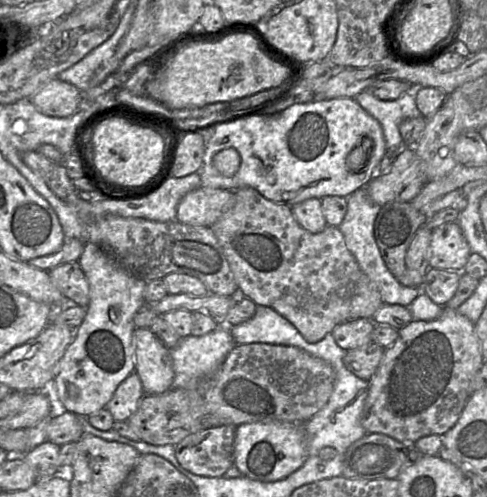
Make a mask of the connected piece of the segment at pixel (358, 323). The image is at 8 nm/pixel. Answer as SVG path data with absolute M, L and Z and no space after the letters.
M358 318L338 324L332 335L339 347L345 351L363 347L372 341L375 322L368 318Z

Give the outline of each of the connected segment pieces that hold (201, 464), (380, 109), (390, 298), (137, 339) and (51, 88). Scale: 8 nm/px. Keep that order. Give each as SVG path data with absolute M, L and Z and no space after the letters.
M221 425L188 435L175 445L177 460L194 474L222 477L234 464L236 427Z
M364 90L354 99L380 123L387 149L403 149L405 145L399 130L400 124L406 119L422 116L415 102L414 91L406 92L395 100L384 101Z
M362 187L347 197L348 207L344 220L338 226L347 248L355 257L362 272L377 286L384 304L408 307L422 293L421 288L407 287L399 283L387 268L374 237L374 222L381 208L369 196L367 187Z
M136 328L133 336L135 372L141 379L145 395L167 392L172 388L175 377L170 349L149 328Z
M55 78L31 98L35 107L51 117L69 117L83 105L83 93L73 84Z

